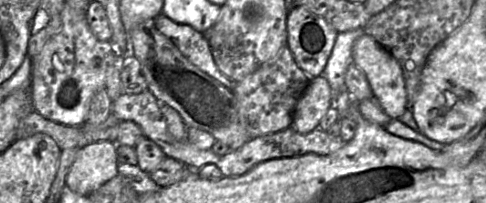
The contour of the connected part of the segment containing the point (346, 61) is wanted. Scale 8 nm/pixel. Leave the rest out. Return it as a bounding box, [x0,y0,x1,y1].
[322,28,365,105]

